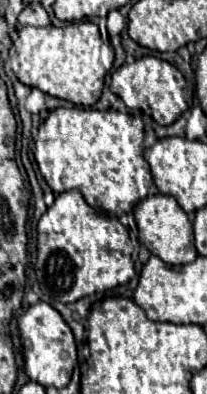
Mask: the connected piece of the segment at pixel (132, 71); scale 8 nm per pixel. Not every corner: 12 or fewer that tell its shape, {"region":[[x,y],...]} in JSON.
{"region":[[143,56],[123,64],[110,89],[133,114],[161,126],[189,108],[183,74]]}

